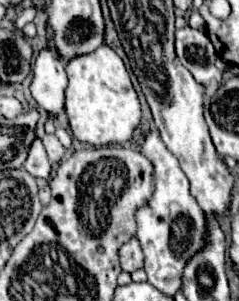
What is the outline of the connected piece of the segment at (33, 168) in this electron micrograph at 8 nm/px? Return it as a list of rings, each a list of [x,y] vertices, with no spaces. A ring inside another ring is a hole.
[[[34,139],[32,147],[30,147],[30,155],[28,155],[26,163],[24,163],[24,169],[26,169],[30,175],[38,177],[38,179],[46,179],[46,181],[50,179],[52,165],[50,165],[50,161],[48,161],[48,157],[46,157],[46,151],[44,151],[40,139]]]

